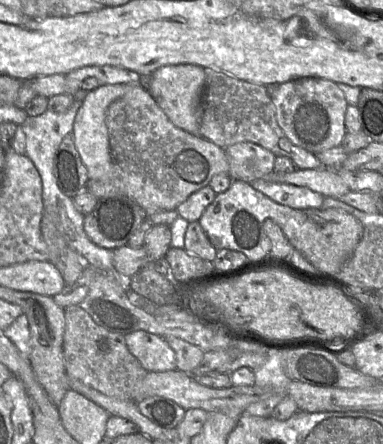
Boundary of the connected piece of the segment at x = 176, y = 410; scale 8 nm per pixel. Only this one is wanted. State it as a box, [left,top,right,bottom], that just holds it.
[137,397,186,428]

